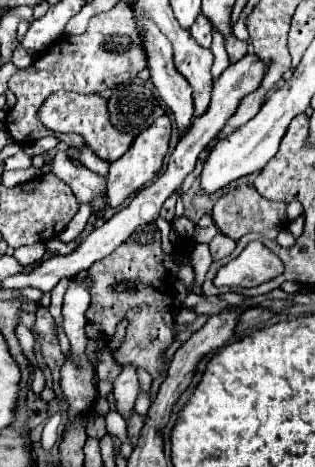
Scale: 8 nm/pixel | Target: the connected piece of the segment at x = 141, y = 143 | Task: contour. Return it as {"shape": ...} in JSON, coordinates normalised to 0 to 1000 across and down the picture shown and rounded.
{"shape":[[[502,251],[463,281],[451,281],[419,315],[406,319],[406,328],[381,340],[368,340],[362,349],[349,349],[349,375],[337,383],[337,422],[343,422],[343,439],[349,443],[375,443],[387,439],[419,413],[432,413],[438,405],[451,405],[463,392],[489,388],[489,379],[508,370],[514,362],[514,345],[527,336],[533,323],[533,302],[540,302],[540,251]]]}

